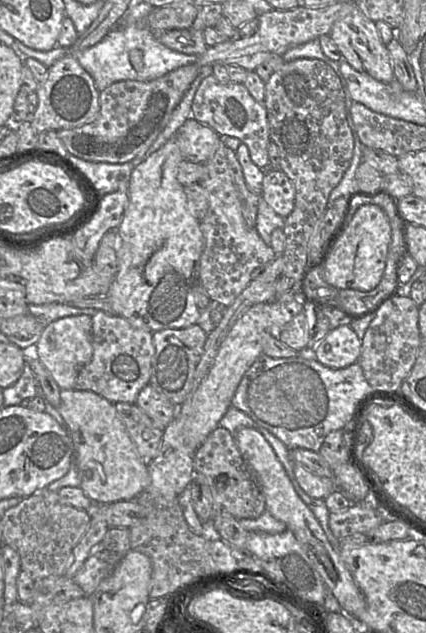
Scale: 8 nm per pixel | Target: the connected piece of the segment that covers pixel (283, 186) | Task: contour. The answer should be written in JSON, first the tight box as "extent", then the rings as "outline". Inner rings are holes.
{"extent":[261,170,295,218],"outline":[[[281,170],[265,171],[261,198],[279,215],[286,218],[295,203],[295,186]]]}

